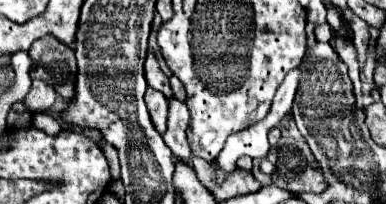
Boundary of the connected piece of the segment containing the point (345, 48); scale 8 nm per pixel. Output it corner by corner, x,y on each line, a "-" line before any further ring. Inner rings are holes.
340,28
336,34
338,34
338,42
336,42
336,44
338,44
338,56
340,56
340,58
344,60
344,64
348,66
348,76
350,76
352,86
354,86
356,108
362,110
364,106
362,106
362,92
360,92
360,78
358,78
358,60
356,60
356,50
354,50
352,44
348,44
348,42
342,40
344,34
346,34
344,28

